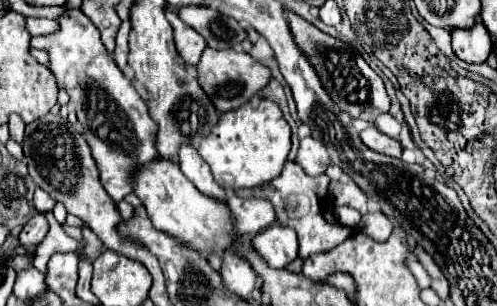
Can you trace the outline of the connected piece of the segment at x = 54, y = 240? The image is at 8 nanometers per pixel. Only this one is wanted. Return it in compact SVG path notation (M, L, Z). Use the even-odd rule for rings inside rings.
M46 213L46 219L50 223L50 231L44 237L44 241L36 247L36 255L34 255L34 267L38 267L42 273L46 273L46 263L54 253L68 253L68 251L74 253L78 249L76 239L64 233L64 229L60 227L60 223L54 219L52 213Z

